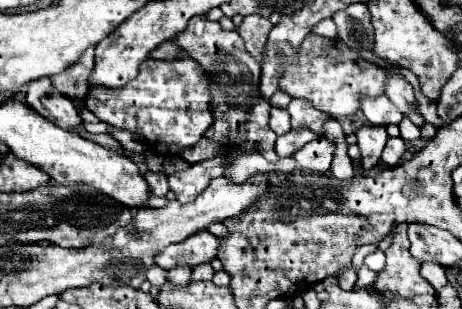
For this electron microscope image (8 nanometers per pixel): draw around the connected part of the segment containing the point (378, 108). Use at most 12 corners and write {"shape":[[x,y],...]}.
{"shape":[[384,94],[362,97],[362,111],[372,125],[398,125],[404,117]]}

